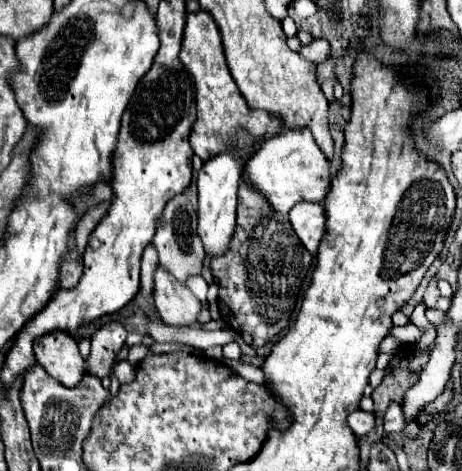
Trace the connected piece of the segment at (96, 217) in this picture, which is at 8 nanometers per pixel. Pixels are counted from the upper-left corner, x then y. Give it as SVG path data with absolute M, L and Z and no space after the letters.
M110 202L102 203L101 205L91 208L86 215L79 221L75 229L75 241L80 252L78 260L82 261L82 255L88 244L88 237L99 223L101 218L107 213L110 207Z

